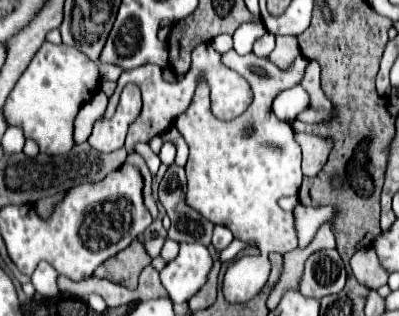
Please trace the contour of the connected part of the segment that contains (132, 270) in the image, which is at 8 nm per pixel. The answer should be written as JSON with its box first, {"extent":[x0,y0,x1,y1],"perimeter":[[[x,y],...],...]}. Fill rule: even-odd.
{"extent":[96,241,152,289],"perimeter":[[[132,241],[124,251],[110,257],[96,269],[96,277],[110,279],[114,283],[122,283],[128,289],[136,289],[138,275],[144,267],[148,267],[152,257],[146,253],[144,245],[140,241]]]}

